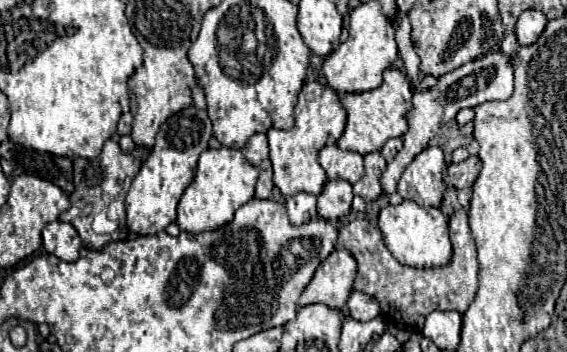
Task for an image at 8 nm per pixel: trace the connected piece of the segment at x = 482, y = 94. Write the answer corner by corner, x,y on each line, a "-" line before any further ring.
491,52
483,58
477,58
453,72
447,72
439,76
437,84
427,90
413,90
413,108
407,112
407,124
409,130
403,136
405,148
397,152
393,162
387,164
387,170
381,176
381,188
383,194
393,194
397,192
397,184
401,178
401,172
405,170
407,164
423,150
427,148
429,140
439,132
439,128
451,120
455,120
457,112
463,108
475,108
481,102
489,100
507,100
513,94
513,74
511,74
511,64
509,56
503,56
501,52

